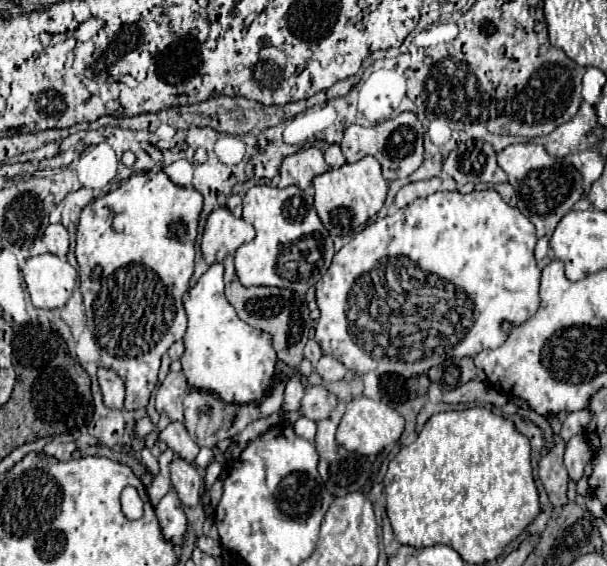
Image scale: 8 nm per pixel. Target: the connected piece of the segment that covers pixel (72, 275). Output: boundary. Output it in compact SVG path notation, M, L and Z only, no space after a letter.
M41 254L27 260L23 276L33 306L51 310L67 304L77 278L75 268L67 261L67 256L59 258L55 254Z

